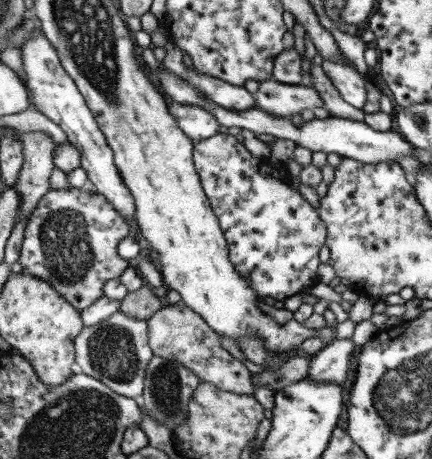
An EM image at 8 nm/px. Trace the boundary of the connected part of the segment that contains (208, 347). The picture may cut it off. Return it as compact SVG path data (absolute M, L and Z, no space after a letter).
M180 302L163 308L152 316L148 323L149 345L156 356L180 360L194 372L198 372L201 381L215 383L218 387L240 393L239 395L254 396L256 387L253 373L246 369L240 359L236 359L230 351L222 347L217 332L186 304Z

